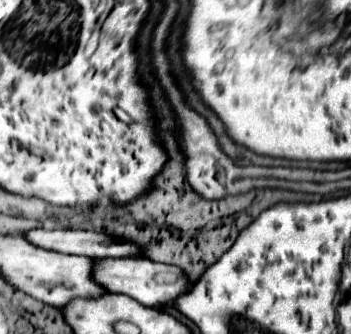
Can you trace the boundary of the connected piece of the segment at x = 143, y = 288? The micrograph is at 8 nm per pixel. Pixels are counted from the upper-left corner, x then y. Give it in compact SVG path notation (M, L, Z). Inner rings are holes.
M98 259L96 269L94 269L94 279L98 283L112 291L112 293L124 293L138 303L146 307L166 307L172 305L178 295L184 295L186 289L190 289L190 281L186 279L186 273L180 267L174 265L164 265L164 263L154 263L150 259Z

